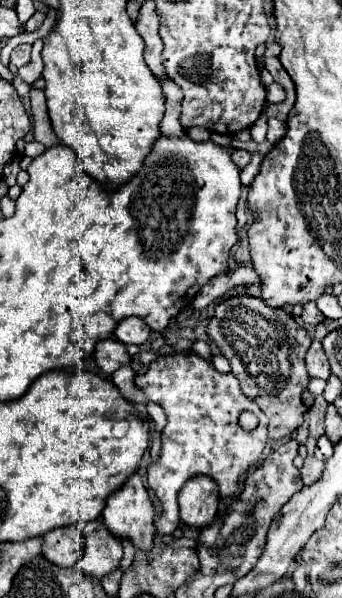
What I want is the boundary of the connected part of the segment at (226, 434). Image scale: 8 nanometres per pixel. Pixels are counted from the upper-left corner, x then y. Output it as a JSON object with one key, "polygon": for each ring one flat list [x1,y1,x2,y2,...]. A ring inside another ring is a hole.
{"polygon":[[192,351,160,355,146,373,136,375,134,383,142,389,144,397,158,403,168,417,162,429,160,457,148,465,148,485,164,509,162,515,156,517,156,529,160,533,172,533,180,525,176,497,190,477,210,475,218,483,222,499,236,495,238,477,250,469,250,463,258,463,262,457,268,441,268,417,242,393,232,373,218,373,212,363],[242,411,254,411,260,419,260,425,250,433,238,425]]}

